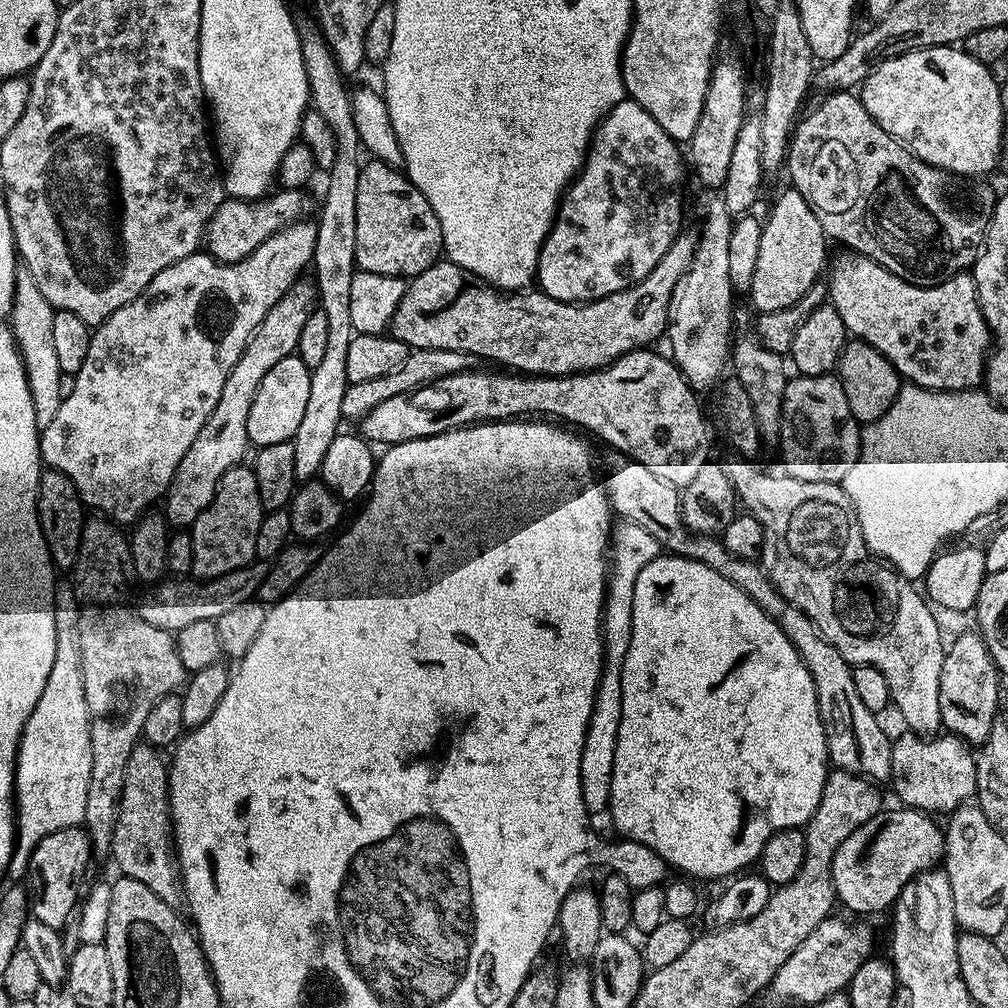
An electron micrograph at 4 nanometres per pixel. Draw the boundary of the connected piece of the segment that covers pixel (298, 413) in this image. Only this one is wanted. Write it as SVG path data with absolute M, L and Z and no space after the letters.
M295 354L282 358L282 362L276 363L270 369L270 374L266 374L266 378L262 378L262 386L258 386L258 394L254 394L254 402L250 406L250 418L246 418L248 439L257 449L274 446L278 442L286 442L293 439L295 431L301 425L306 402L309 401L310 380L310 369Z

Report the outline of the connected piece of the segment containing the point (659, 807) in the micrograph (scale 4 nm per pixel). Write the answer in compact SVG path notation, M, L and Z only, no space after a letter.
M661 554L646 566L642 566L642 570L638 574L638 578L634 582L634 610L632 611L632 641L626 650L626 658L622 662L622 670L620 671L622 678L622 718L618 726L618 742L614 750L614 774L610 782L610 798L607 807L612 808L612 824L624 836L629 836L632 842L636 844L645 844L650 846L650 850L654 850L663 858L666 863L673 869L681 868L681 873L687 874L689 877L696 876L724 876L723 878L731 878L737 874L743 873L749 866L755 865L762 854L762 846L769 840L774 833L783 828L799 828L803 829L808 823L808 819L814 814L814 810L818 806L818 802L822 798L822 790L824 783L828 780L830 771L830 761L828 758L828 747L826 746L826 738L824 736L824 727L820 721L818 714L818 702L816 701L816 691L814 690L814 682L810 670L806 670L806 662L802 662L802 658L798 654L798 650L794 650L794 646L790 642L790 638L786 638L786 634L777 626L772 617L766 615L753 600L748 597L745 592L738 586L734 586L734 582L730 582L718 570L714 570L709 564L704 564L700 560L691 560L689 556L678 556L675 554Z

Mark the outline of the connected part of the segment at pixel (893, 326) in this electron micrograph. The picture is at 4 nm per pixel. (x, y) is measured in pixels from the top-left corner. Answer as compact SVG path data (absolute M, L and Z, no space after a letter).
M851 250L841 251L836 261L831 261L832 273L826 279L826 296L838 310L845 329L855 339L865 340L896 367L898 373L909 385L927 388L934 392L967 392L983 381L984 366L990 351L988 323L976 297L976 282L967 271L938 284L911 284L898 278L869 256L859 255Z

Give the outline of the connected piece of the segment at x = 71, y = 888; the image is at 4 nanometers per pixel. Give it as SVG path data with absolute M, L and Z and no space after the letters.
M83 827L63 828L54 834L46 834L42 842L32 851L28 860L26 887L30 893L30 912L38 922L50 927L63 929L68 919L73 919L82 900L85 887L84 875L88 872L88 863L94 860L92 839Z

